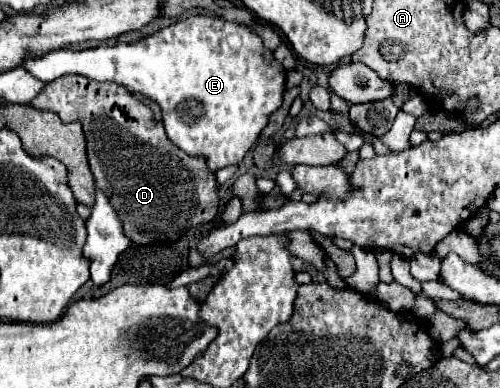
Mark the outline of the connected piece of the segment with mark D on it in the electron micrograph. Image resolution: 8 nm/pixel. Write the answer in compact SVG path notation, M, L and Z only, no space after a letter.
M66 74L46 84L46 90L30 106L56 112L62 122L78 120L82 124L96 188L110 198L126 236L136 246L176 240L186 246L194 230L214 220L220 206L220 186L206 166L206 158L178 150L166 138L162 122L156 122L152 110L126 86Z

